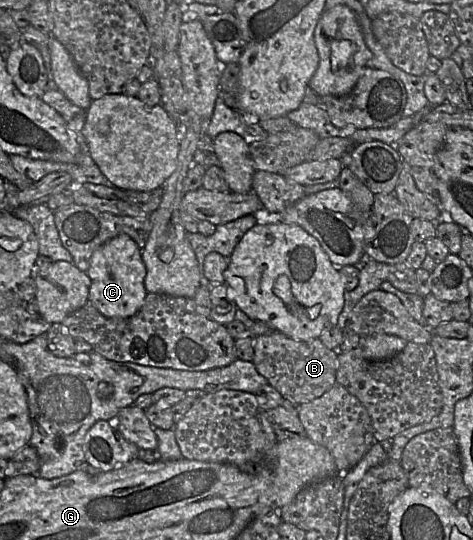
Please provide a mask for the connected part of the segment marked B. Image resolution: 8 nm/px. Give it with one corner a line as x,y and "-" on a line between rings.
274,332
254,337
253,364
283,398
300,405
320,397
336,384
338,354
328,349
319,339
296,341
280,332

